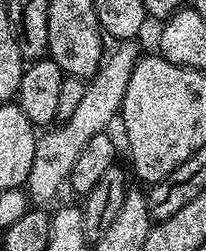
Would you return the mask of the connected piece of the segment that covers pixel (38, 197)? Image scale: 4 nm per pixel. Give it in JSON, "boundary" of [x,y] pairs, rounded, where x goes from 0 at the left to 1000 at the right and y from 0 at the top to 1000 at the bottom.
{"boundary":[[[592,167],[529,227],[515,223],[471,287],[427,319],[403,371],[398,402],[383,406],[364,438],[291,490],[223,510],[180,550],[170,586],[170,633],[150,649],[150,697],[131,725],[141,785],[155,813],[180,825],[233,821],[233,801],[257,801],[277,785],[277,765],[296,749],[320,749],[345,665],[364,665],[364,633],[383,633],[383,602],[422,586],[422,570],[461,538],[515,526],[534,490],[563,478],[583,454],[597,378],[612,375],[621,319],[636,307],[665,235],[684,203],[665,195],[660,167]]]}

